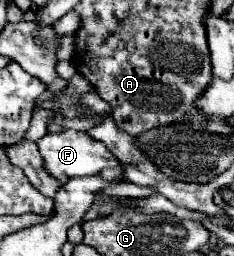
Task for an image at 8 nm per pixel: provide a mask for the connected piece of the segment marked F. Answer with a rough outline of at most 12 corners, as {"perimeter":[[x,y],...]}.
{"perimeter":[[78,131],[38,141],[46,171],[66,183],[120,161]]}

